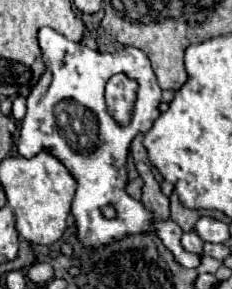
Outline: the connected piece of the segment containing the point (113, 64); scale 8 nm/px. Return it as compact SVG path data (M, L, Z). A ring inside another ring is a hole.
M41 28L37 38L41 46L41 56L45 58L47 64L47 72L27 96L27 114L21 122L21 136L17 142L19 154L31 158L39 150L49 148L77 178L79 184L71 212L75 216L77 236L87 248L103 246L129 234L155 230L181 266L197 268L201 264L201 256L183 250L181 228L173 220L153 224L151 222L153 214L149 214L139 200L131 198L125 192L127 184L125 164L131 140L135 138L137 132L149 130L155 118L159 116L157 106L161 102L161 88L151 70L147 54L139 48L123 48L115 54L91 50L81 42L67 40L53 28ZM119 72L125 72L127 76L139 82L135 112L129 126L119 126L113 122L103 98L107 80ZM103 204L111 204L117 210L117 216L113 220L101 216Z

